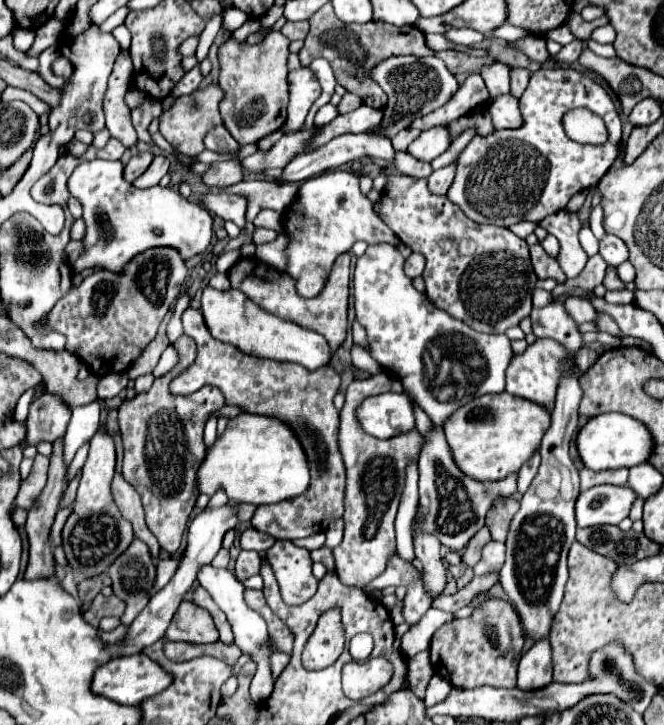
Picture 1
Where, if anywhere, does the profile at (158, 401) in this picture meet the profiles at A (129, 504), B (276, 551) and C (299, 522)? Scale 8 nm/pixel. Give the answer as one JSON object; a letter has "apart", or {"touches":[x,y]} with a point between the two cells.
{"A":{"touches":[143,510]},"B":"apart","C":{"touches":[186,368]}}

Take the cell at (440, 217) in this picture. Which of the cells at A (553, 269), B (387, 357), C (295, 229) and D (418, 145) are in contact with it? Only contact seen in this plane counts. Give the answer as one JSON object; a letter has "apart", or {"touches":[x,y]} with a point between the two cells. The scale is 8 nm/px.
{"A":{"touches":[531,264]},"B":{"touches":[459,318]},"C":{"touches":[385,224]},"D":"apart"}

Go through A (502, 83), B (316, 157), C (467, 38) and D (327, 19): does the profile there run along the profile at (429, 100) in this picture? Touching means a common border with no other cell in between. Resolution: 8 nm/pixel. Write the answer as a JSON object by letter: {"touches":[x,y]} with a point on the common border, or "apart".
{"A":"apart","B":{"touches":[384,135]},"C":"apart","D":{"touches":[402,55]}}

